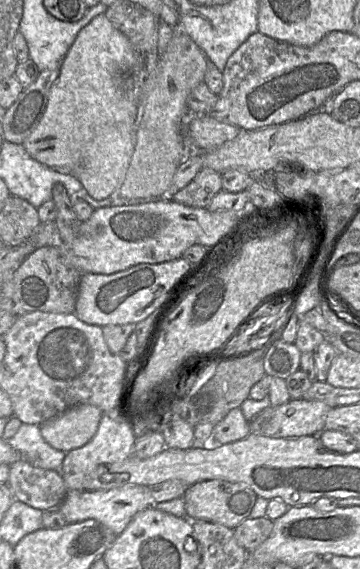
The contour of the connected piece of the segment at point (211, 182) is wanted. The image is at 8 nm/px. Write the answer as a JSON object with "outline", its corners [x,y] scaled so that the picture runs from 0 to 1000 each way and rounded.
{"outline":[[[564,293],[519,327],[478,343],[478,351],[531,364],[575,366],[614,334],[617,306]]]}

